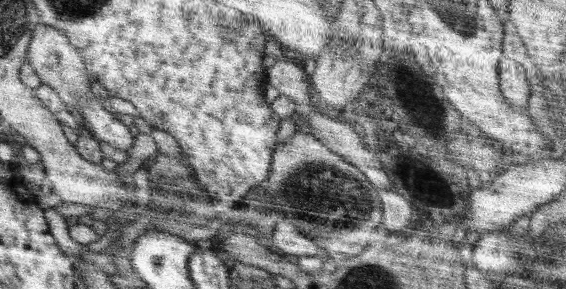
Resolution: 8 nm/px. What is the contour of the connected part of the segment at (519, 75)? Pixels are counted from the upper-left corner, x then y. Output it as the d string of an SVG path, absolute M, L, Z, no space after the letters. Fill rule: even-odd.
M503 55L499 60L498 75L503 98L512 107L527 108L531 87L527 77L525 77L524 67L515 60Z

